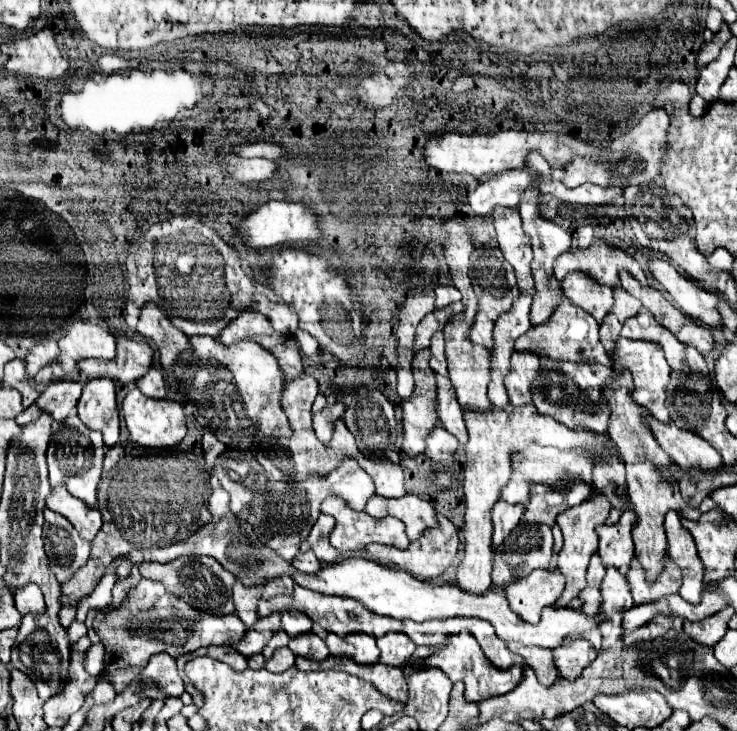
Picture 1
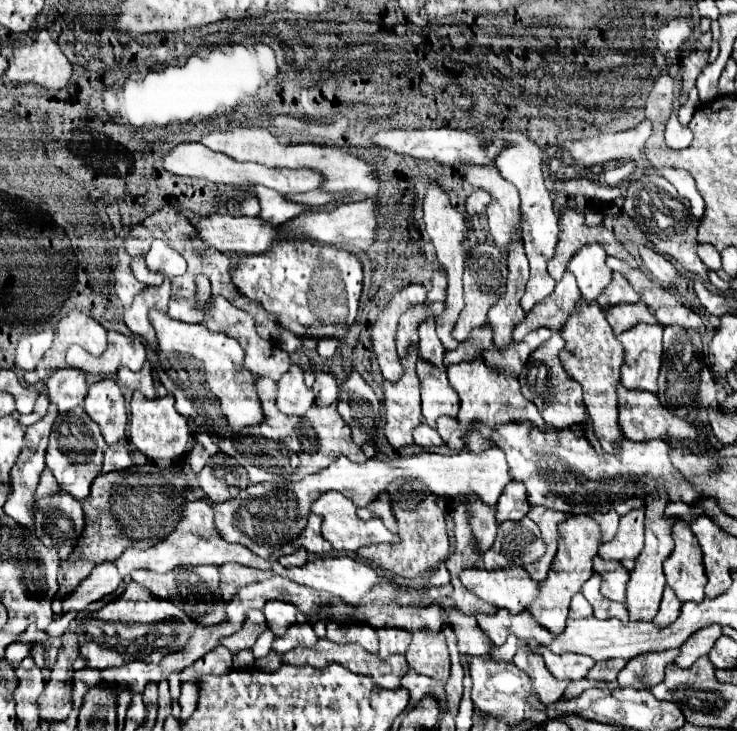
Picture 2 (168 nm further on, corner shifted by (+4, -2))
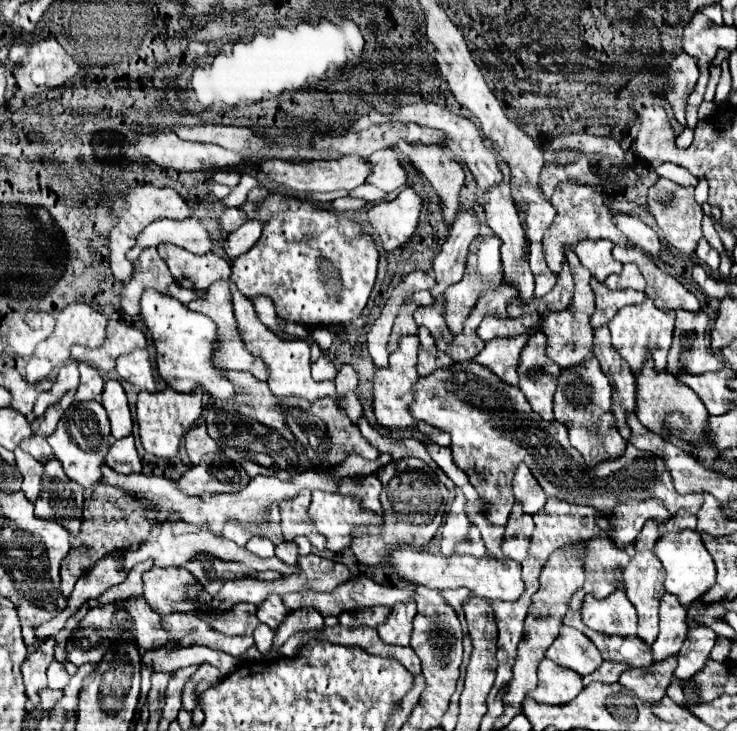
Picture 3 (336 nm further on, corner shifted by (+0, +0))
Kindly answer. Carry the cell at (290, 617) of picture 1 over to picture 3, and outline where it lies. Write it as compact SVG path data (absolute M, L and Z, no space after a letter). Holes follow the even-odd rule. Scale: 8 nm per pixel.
M277 594L267 596L267 600L257 610L257 618L263 624L267 624L271 630L277 630L279 624L285 620L285 616L289 616L289 610L285 608L283 600Z

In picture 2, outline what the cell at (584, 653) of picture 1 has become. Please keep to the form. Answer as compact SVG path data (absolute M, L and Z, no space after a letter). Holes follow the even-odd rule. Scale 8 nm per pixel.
M541 650L541 656L545 658L545 666L549 668L549 672L555 678L561 680L579 680L583 678L591 668L593 668L593 658L583 656L583 654L573 654L573 652L565 652L565 654L553 654L551 650Z

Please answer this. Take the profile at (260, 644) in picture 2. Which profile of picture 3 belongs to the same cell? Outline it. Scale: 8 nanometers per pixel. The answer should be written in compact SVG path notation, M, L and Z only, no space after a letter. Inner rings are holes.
M261 624L261 628L257 628L257 630L255 630L253 638L255 638L255 646L257 646L257 650L261 650L263 654L267 654L267 652L271 650L271 642L273 642L273 630L271 630L269 626Z

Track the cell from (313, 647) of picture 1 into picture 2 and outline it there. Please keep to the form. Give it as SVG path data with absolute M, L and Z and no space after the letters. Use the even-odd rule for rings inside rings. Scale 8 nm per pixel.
M296 623L286 633L285 636L277 638L273 644L273 650L277 650L277 654L283 654L287 650L291 650L293 646L303 645L312 646L318 640L315 632L313 631L311 623Z

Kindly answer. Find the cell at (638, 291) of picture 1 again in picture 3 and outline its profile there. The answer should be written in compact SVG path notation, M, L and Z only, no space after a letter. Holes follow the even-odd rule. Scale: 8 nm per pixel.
M615 246L613 258L623 264L627 264L627 262L637 264L643 278L647 280L645 294L655 302L655 306L659 310L665 310L665 312L669 312L669 310L699 312L701 310L701 304L695 298L695 294L685 290L673 276L661 272L661 268L657 268L657 264L643 250Z

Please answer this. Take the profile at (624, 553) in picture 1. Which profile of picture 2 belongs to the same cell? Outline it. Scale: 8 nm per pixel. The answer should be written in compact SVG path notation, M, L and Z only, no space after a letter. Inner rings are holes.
M629 510L619 518L619 530L611 542L599 546L599 554L609 560L635 560L643 548L643 514L645 510Z

